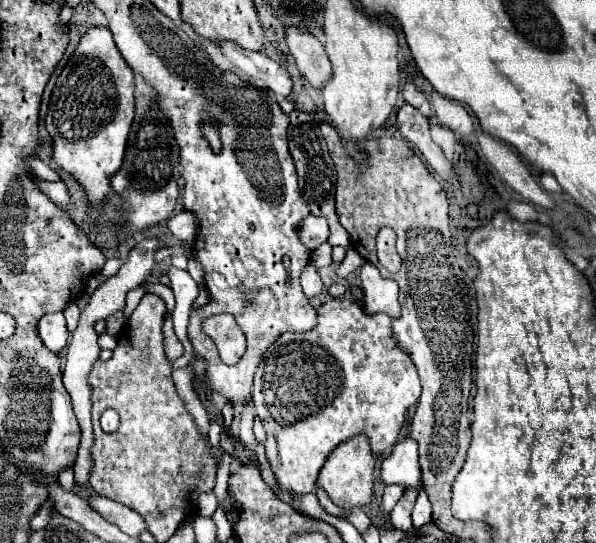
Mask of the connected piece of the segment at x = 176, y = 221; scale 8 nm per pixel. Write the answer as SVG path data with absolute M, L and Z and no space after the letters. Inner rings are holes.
M182 211L174 217L170 217L168 227L176 239L186 241L186 243L192 243L200 233L200 223L198 223L196 215L188 213L188 211Z

